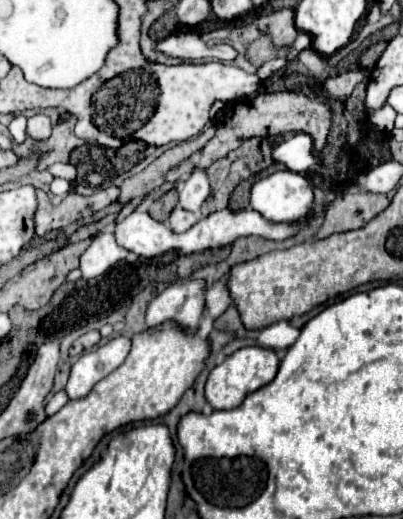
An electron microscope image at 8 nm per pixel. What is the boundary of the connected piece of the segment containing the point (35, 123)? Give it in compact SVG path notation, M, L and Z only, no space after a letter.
M34 114L28 118L28 134L32 140L46 140L50 136L52 122L46 114Z

